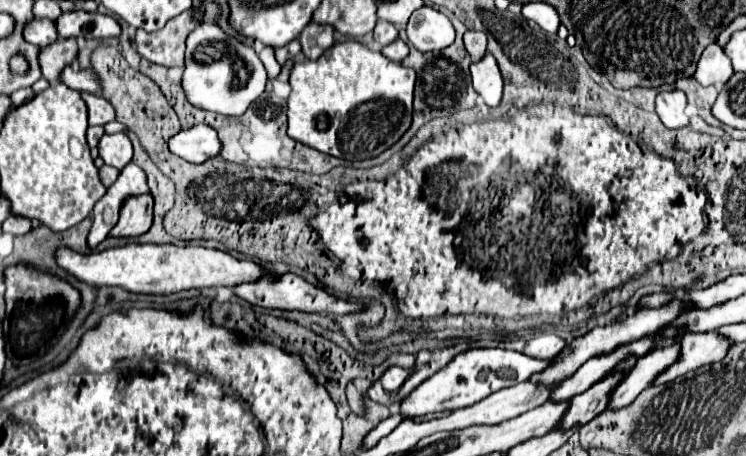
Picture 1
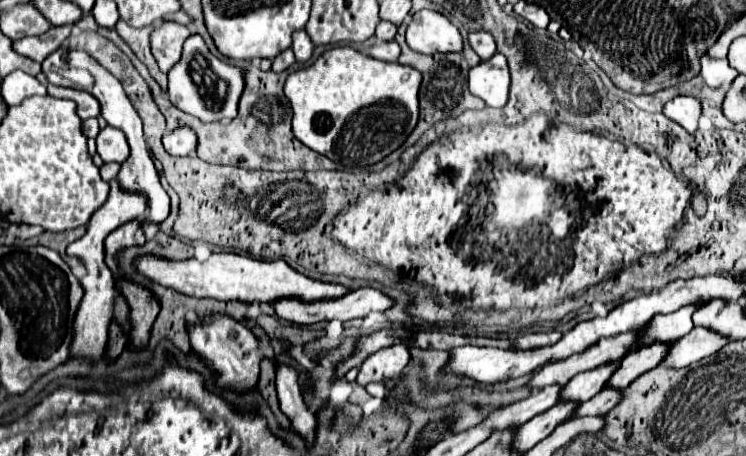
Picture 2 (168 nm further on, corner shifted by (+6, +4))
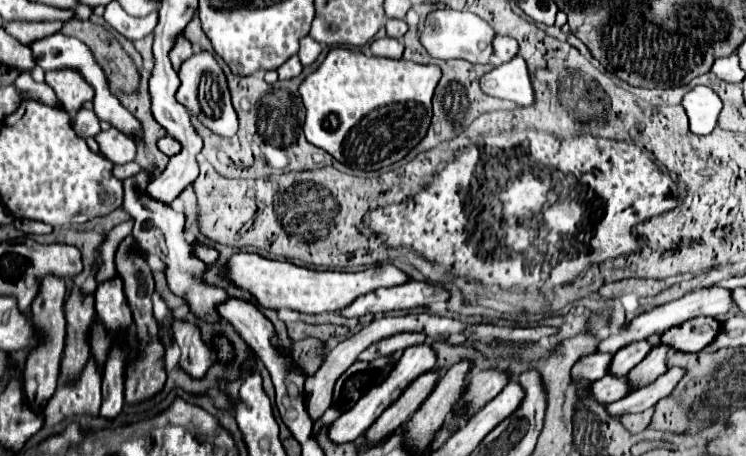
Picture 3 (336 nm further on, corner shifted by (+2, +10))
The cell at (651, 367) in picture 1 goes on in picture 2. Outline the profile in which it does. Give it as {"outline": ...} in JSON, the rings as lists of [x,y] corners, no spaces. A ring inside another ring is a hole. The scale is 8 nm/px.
{"outline":[[[694,328],[690,334],[670,342],[670,358],[662,362],[666,368],[684,368],[718,352],[728,340],[706,328]]]}

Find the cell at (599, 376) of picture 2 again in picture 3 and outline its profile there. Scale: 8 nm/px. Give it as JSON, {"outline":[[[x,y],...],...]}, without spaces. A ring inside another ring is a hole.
{"outline":[[[638,340],[634,344],[628,344],[628,346],[620,348],[612,358],[610,374],[626,376],[626,372],[630,372],[630,368],[640,364],[648,356],[650,348],[654,348],[654,344],[650,340]]]}

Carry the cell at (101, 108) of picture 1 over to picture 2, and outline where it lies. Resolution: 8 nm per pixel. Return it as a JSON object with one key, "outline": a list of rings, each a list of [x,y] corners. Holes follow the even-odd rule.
{"outline":[[[48,84],[48,94],[54,98],[74,100],[78,104],[78,116],[82,120],[100,116],[100,104],[92,94],[86,94],[82,90],[74,90],[74,88],[60,88],[60,86],[52,86],[52,84]]]}

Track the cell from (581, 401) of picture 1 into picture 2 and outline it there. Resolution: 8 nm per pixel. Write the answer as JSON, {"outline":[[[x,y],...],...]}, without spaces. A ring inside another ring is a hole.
{"outline":[[[654,342],[650,346],[640,346],[632,350],[626,358],[622,358],[618,370],[610,376],[610,382],[606,382],[606,386],[626,388],[640,374],[656,368],[662,362],[666,350],[668,350],[668,344],[662,344],[662,342]]]}

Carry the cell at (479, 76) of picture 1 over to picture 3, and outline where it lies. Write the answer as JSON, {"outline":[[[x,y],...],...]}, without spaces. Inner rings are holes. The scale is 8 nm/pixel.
{"outline":[[[516,56],[514,60],[484,74],[480,86],[490,96],[506,98],[522,106],[530,106],[536,102],[528,66],[526,66],[526,60],[522,60],[522,56]]]}

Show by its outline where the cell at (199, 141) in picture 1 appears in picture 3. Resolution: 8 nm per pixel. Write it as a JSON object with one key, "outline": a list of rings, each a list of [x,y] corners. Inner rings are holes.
{"outline":[[[170,136],[160,138],[160,140],[158,140],[158,148],[160,148],[160,152],[164,152],[166,156],[174,156],[174,154],[178,154],[178,152],[180,152],[178,142],[176,142],[174,138],[170,138]]]}

